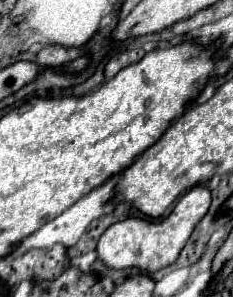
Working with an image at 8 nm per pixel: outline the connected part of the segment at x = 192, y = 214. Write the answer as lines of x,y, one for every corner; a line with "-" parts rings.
194,186
188,192
184,192
174,210
162,220
162,222
150,222
146,218
126,218
120,222
114,222
104,230
104,234
98,240
96,252
98,258
110,266
110,268
128,268
128,266
138,266
148,272
156,272
168,264
172,264
180,250
184,248
186,240
190,238
194,226
200,222
200,218
208,212
210,208
210,190
206,186

